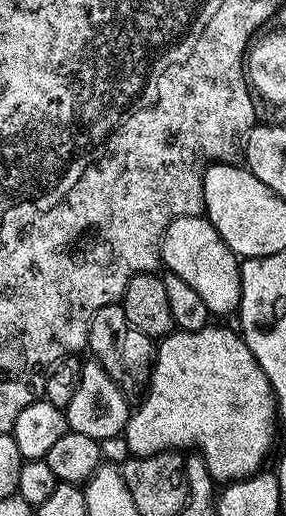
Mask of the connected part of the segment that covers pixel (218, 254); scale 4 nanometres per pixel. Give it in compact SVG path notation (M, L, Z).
M178 217L169 223L169 227L163 232L163 244L161 246L161 261L166 272L177 275L177 279L185 279L193 291L205 302L208 314L223 317L226 313L234 314L239 307L241 299L241 261L236 253L228 247L225 239L221 239L219 232L213 227L213 223L202 217Z

